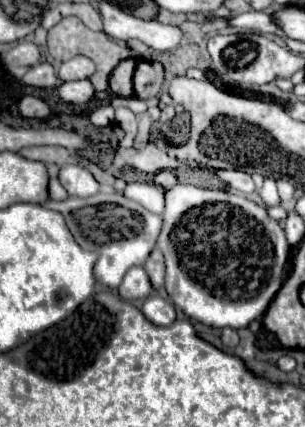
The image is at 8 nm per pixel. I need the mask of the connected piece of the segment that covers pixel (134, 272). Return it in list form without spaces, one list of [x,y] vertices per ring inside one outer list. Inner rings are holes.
[[[133,267],[127,271],[125,279],[119,285],[119,295],[125,301],[133,301],[133,299],[143,299],[149,297],[151,293],[151,281],[147,277],[147,273],[143,271],[143,267]]]

